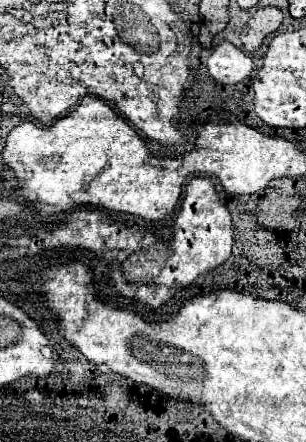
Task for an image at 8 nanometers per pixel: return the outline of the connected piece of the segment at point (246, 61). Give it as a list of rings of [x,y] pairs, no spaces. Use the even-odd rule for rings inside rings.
[[[228,40],[216,44],[206,66],[208,66],[210,76],[220,84],[238,84],[244,78],[248,78],[254,70],[252,56],[236,48]]]

